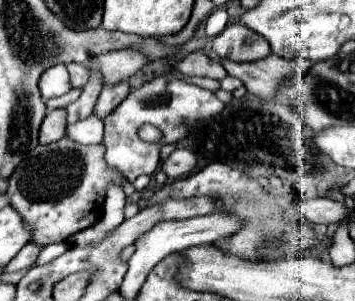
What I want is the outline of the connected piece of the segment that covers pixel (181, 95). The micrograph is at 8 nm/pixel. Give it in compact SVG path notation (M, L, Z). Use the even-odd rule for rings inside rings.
M159 76L153 78L149 82L145 82L143 86L139 86L137 90L133 90L117 108L115 112L111 112L109 116L105 116L105 160L107 164L111 164L113 168L117 168L129 182L133 182L137 176L141 174L153 174L159 168L159 150L161 144L165 142L179 142L183 138L187 138L189 134L189 126L193 122L211 118L217 114L217 96L201 86L195 84L187 84L175 76ZM143 124L153 124L157 128L161 128L163 132L163 140L157 144L149 144L143 142L137 136L137 130Z

